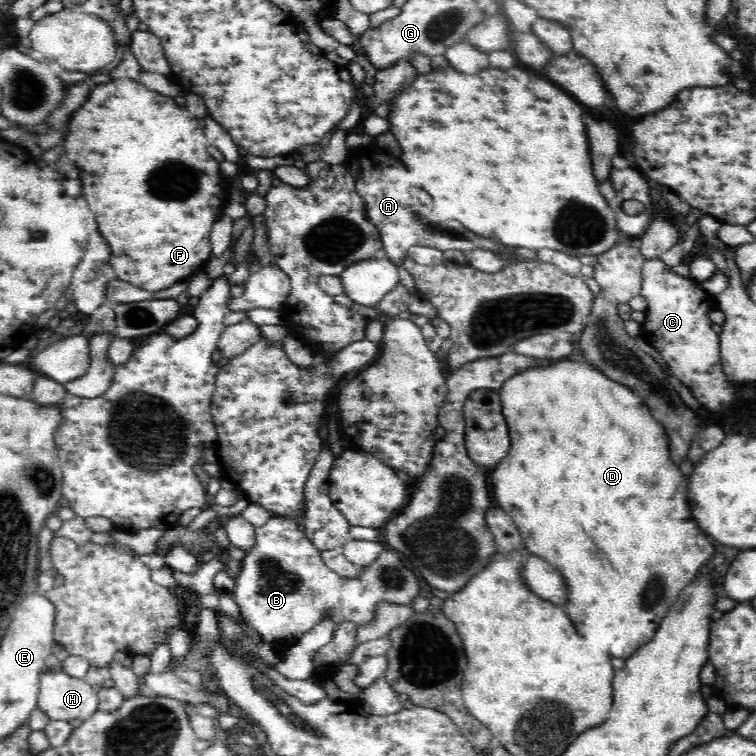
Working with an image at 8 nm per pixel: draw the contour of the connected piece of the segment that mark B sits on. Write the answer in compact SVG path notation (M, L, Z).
M270 517L264 526L255 528L256 542L251 549L246 550L238 576L235 578L235 588L231 596L239 606L239 614L247 624L256 629L265 641L280 641L282 639L298 640L305 632L312 630L324 617L328 617L338 626L341 622L354 622L362 626L368 624L374 617L374 609L379 602L410 604L413 598L420 594L418 578L404 567L396 551L384 550L370 566L362 567L358 578L344 578L330 570L322 560L322 551L298 530L302 517Z

